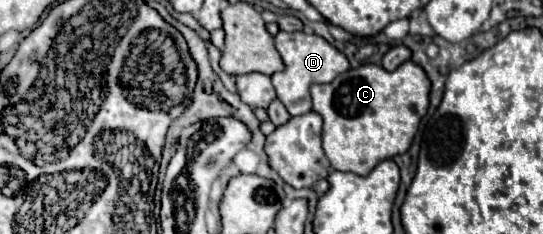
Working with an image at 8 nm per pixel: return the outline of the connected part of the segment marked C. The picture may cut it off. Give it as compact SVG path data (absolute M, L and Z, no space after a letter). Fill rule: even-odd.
M412 60L394 72L378 64L364 64L340 74L330 84L314 84L310 94L314 110L324 118L324 154L332 170L366 176L378 162L408 152L420 120L428 112L430 80Z

